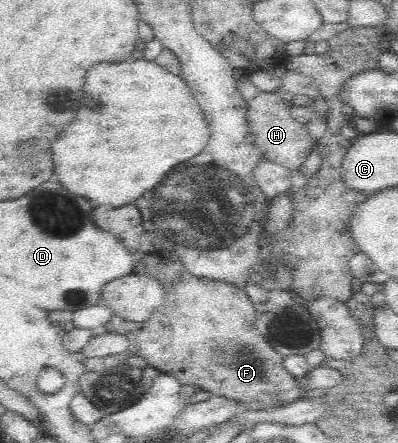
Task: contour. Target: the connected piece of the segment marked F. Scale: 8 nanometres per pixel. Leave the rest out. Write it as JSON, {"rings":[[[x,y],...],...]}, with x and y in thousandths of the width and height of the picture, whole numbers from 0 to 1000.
{"rings":[[[407,560],[392,569],[364,571],[342,591],[344,603],[332,616],[354,616],[344,607],[359,603],[369,623],[407,639],[417,652],[420,679],[417,695],[407,704],[384,709],[372,722],[327,727],[284,709],[279,725],[261,734],[269,749],[294,747],[319,758],[322,795],[332,804],[364,813],[369,828],[384,828],[399,842],[425,842],[457,869],[528,883],[533,892],[611,910],[621,921],[678,923],[736,910],[744,901],[761,896],[756,860],[721,840],[711,806],[648,749],[643,736],[648,704],[636,695],[636,684],[611,650],[570,637],[487,625],[462,598],[455,598],[455,582],[435,562]]]}

